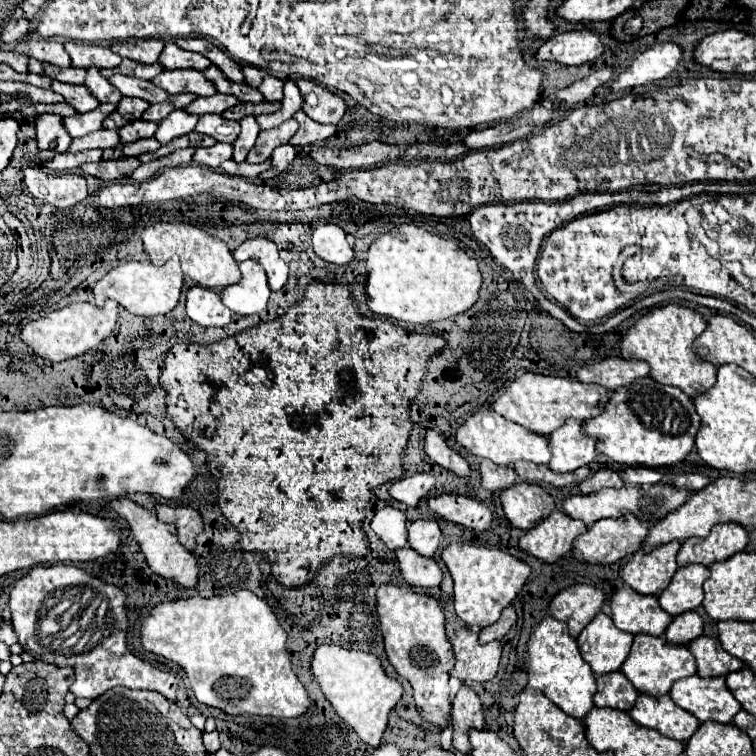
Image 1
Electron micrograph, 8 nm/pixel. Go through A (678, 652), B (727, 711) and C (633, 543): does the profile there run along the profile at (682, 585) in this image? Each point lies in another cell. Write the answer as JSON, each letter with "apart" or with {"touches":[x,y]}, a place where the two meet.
{"A":"apart","B":"apart","C":"apart"}

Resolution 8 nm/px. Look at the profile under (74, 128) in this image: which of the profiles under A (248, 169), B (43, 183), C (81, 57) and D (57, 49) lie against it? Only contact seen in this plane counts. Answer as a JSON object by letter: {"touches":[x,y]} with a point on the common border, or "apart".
{"A":"apart","B":"apart","C":"apart","D":"apart"}

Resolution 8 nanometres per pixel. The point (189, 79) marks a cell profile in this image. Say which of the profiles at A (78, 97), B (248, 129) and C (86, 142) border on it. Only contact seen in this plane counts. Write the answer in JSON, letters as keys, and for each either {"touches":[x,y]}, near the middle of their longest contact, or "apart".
{"A":"apart","B":"apart","C":"apart"}

